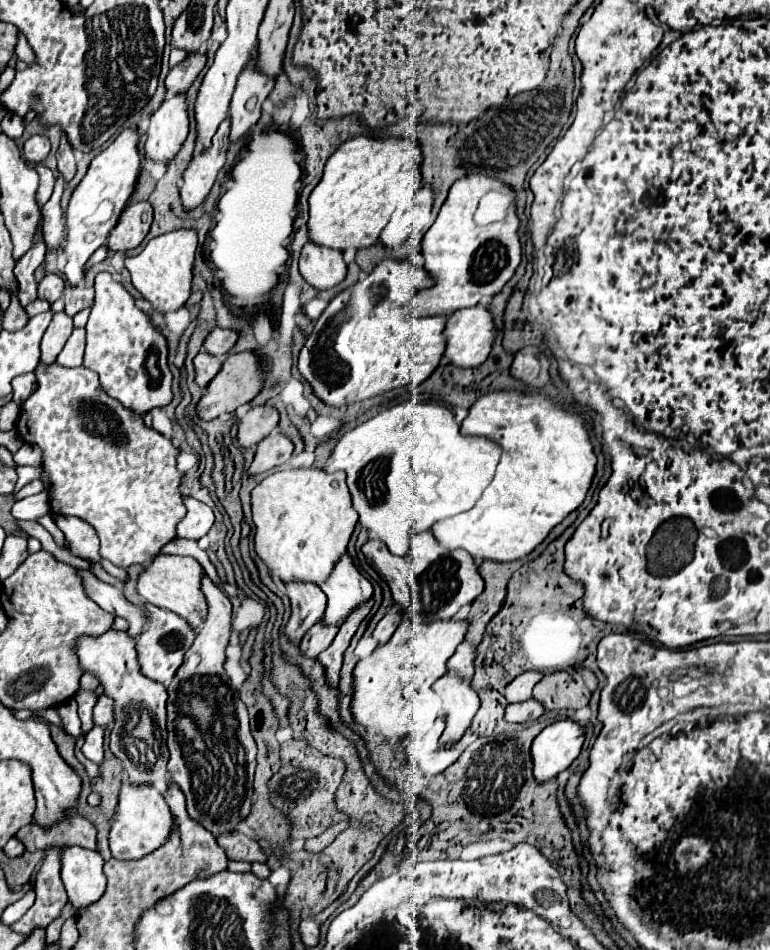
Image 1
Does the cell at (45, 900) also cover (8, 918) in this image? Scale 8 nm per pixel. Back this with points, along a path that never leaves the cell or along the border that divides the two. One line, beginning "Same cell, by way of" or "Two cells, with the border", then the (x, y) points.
Two cells, with the border (10, 927), (17, 920), (20, 920), (23, 914), (26, 914), (27, 910), (34, 904), (36, 894), (33, 890)

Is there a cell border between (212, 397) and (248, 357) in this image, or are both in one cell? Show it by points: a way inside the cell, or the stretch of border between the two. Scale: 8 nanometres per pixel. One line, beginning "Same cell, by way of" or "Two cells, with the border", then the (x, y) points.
Same cell, by way of (230, 377)

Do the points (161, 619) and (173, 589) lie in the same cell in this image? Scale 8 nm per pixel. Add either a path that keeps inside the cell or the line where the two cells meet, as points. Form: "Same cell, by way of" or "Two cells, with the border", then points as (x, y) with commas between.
Two cells, with the border (146, 603), (154, 604), (159, 608), (163, 608), (163, 610), (175, 612), (183, 620), (186, 620), (191, 625), (191, 628), (198, 631)

